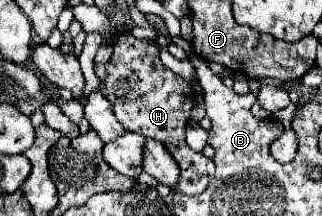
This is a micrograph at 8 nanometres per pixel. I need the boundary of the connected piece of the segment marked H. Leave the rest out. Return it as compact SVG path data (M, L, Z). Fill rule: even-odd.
M120 32L112 36L112 46L114 52L110 62L96 66L96 74L102 82L100 92L112 102L114 114L126 130L160 140L178 162L180 178L174 184L174 192L190 196L200 194L214 178L214 162L204 158L204 154L190 150L184 140L184 130L194 106L190 84L160 62L158 46L154 42L138 40L130 32Z

